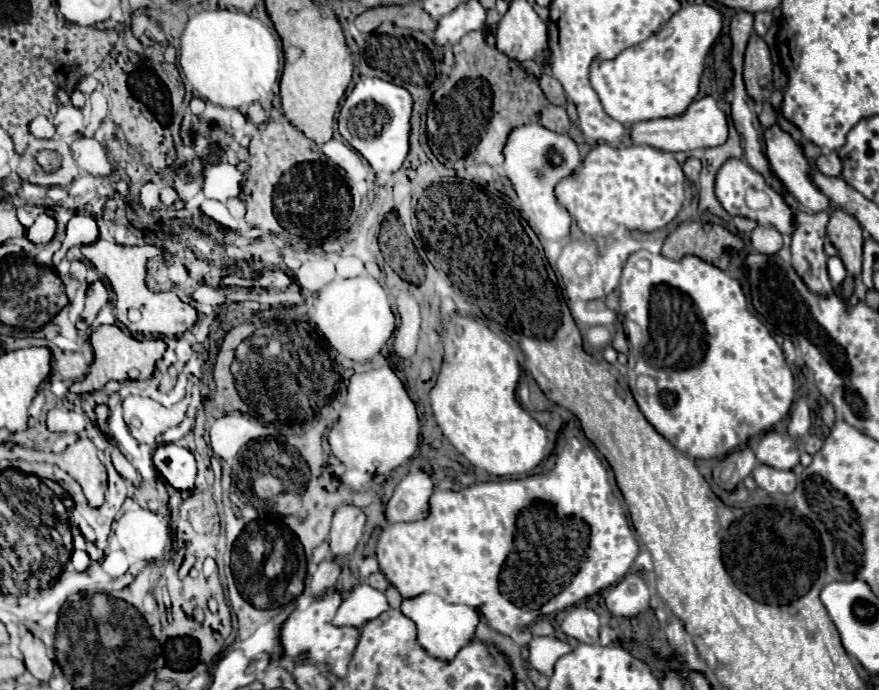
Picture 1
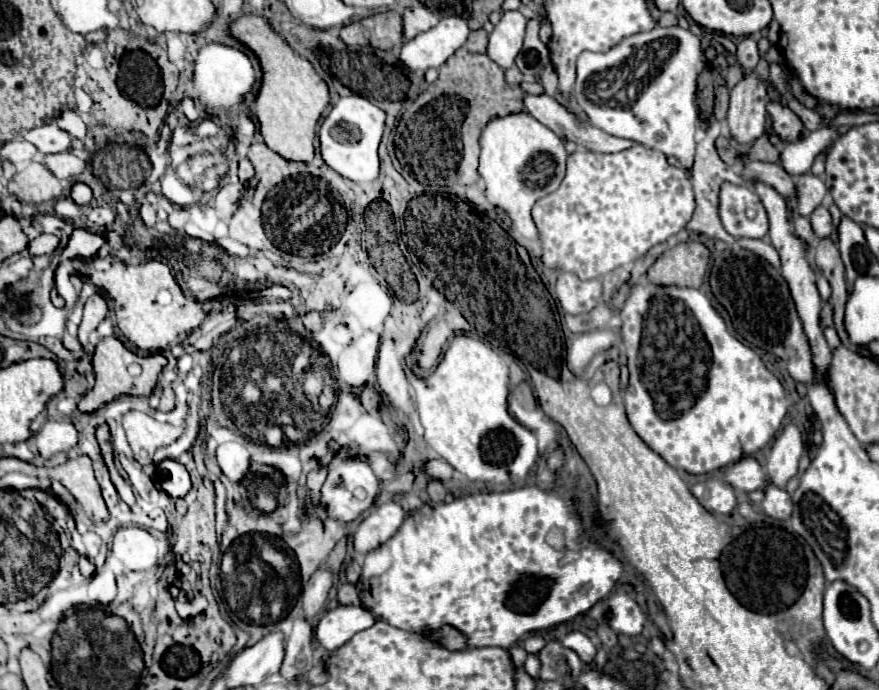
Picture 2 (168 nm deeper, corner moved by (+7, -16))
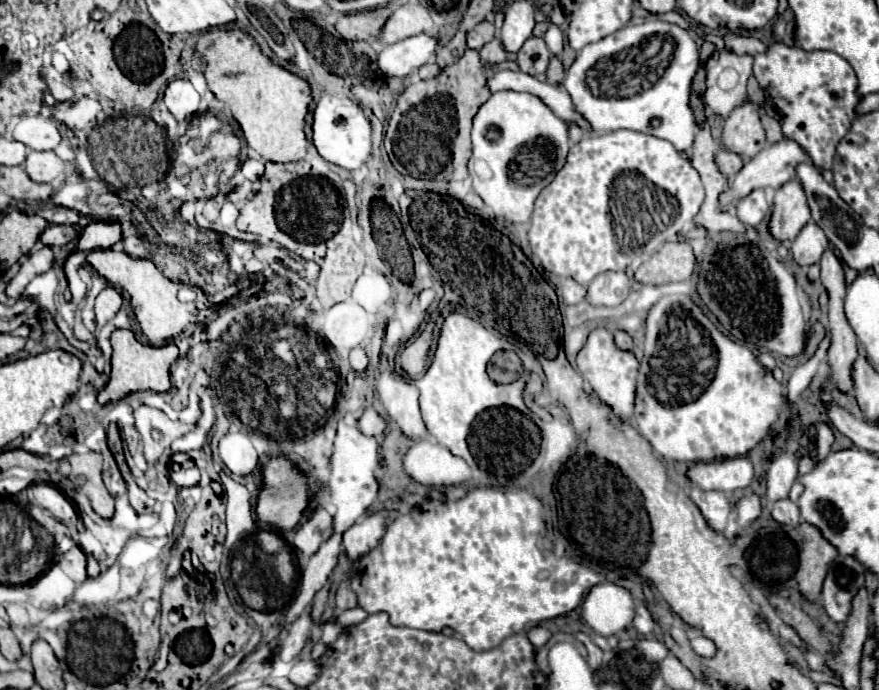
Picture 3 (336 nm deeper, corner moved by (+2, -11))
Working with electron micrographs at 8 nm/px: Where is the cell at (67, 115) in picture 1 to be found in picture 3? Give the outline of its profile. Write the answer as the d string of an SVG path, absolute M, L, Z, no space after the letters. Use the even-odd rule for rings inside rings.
M41 115L21 117L13 131L13 139L27 145L33 151L53 151L61 143L61 133L53 119Z

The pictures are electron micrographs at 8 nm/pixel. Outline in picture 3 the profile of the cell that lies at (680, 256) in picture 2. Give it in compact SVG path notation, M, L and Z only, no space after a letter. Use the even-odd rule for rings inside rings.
M665 243L637 271L635 279L645 285L665 285L685 281L695 269L693 249L687 243Z

